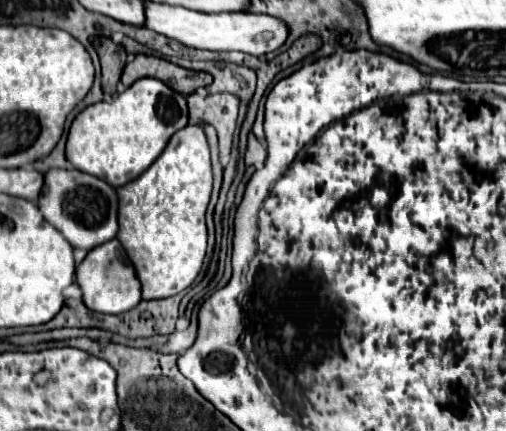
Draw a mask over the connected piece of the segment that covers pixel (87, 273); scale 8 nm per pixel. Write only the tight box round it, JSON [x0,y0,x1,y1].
[76,239,142,315]

